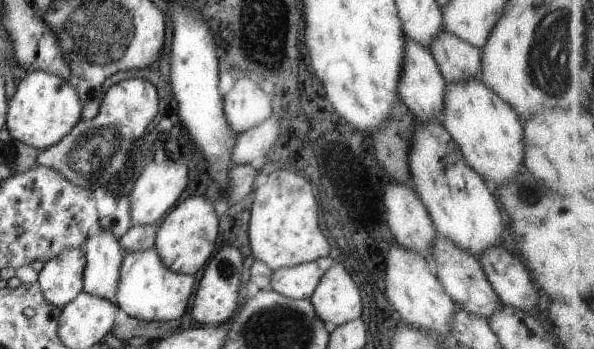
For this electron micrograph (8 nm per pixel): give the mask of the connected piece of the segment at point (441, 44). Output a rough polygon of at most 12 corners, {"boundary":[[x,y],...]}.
{"boundary":[[440,30],[428,49],[445,84],[478,77],[480,52]]}

